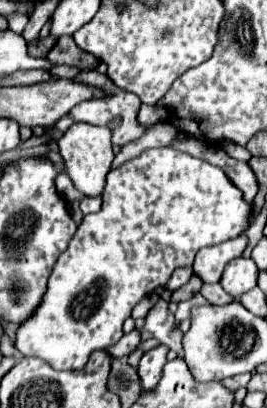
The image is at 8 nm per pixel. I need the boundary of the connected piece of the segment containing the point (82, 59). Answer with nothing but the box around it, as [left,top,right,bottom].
[47,35,95,71]

